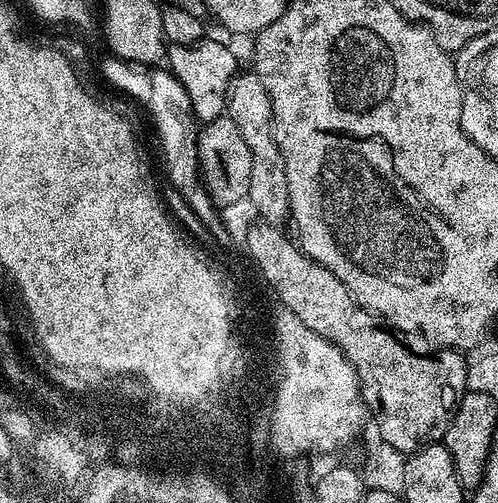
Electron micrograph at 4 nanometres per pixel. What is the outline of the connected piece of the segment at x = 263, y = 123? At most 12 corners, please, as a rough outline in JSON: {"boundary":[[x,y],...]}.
{"boundary":[[252,70],[229,84],[227,114],[251,150],[248,203],[290,219],[287,174],[267,86]]}

